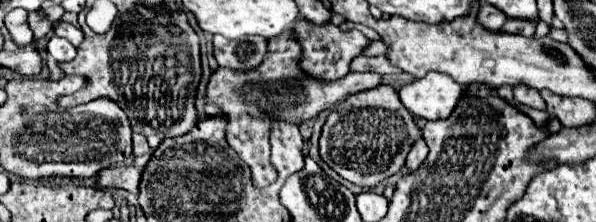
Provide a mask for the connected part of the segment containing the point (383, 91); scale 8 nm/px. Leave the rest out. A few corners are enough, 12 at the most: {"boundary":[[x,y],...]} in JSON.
{"boundary":[[390,85],[330,111],[320,157],[374,187],[422,131]]}

